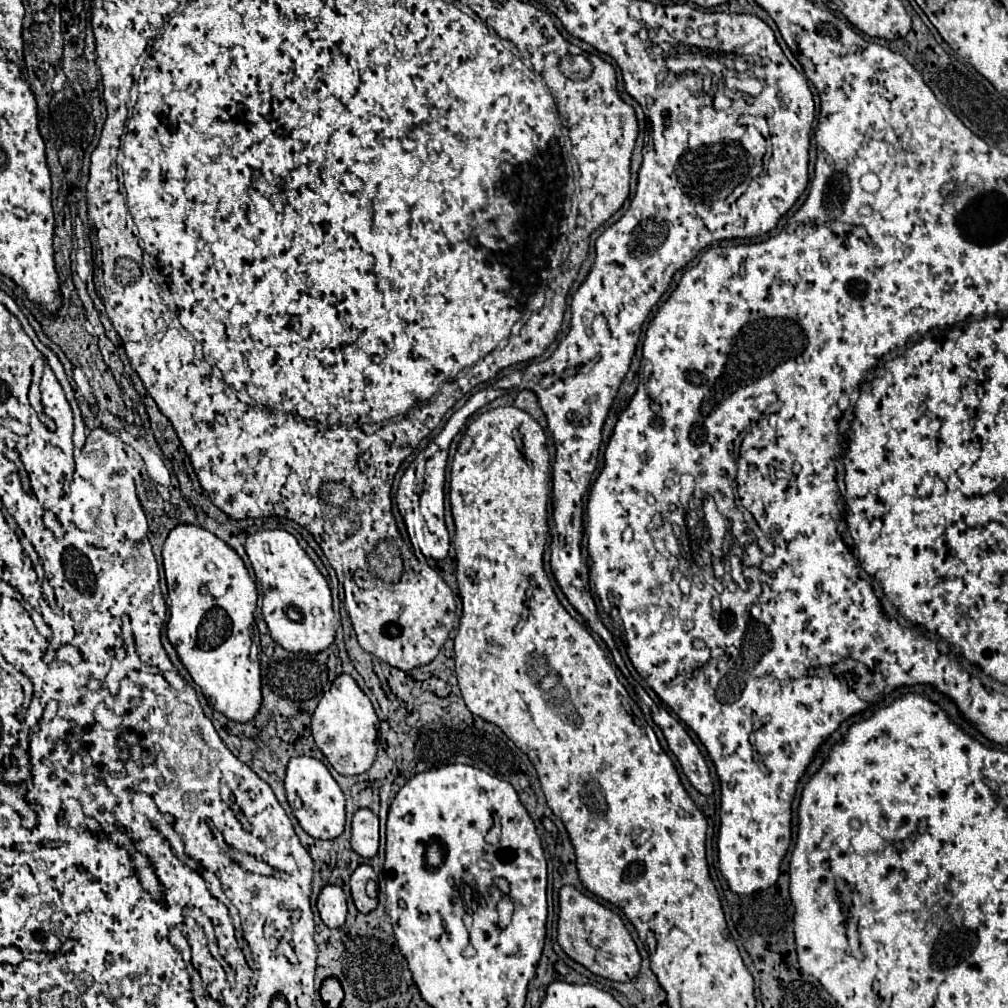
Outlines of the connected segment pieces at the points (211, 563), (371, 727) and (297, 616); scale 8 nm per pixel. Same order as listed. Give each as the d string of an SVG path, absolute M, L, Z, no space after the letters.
M178 524L166 538L164 548L164 572L168 582L168 610L170 618L166 624L168 640L176 648L182 664L200 686L204 698L214 710L222 712L234 722L250 722L262 704L260 662L250 660L254 613L257 607L258 590L250 578L242 558L212 532L192 526Z
M340 674L332 682L332 688L322 696L312 716L312 736L318 748L334 766L334 770L344 776L362 774L374 764L378 750L376 746L378 726L380 720L372 708L370 698L360 690L356 680L348 674Z
M280 528L262 530L250 534L244 548L262 588L262 616L270 628L272 640L290 652L314 654L326 650L336 634L330 588L298 540Z

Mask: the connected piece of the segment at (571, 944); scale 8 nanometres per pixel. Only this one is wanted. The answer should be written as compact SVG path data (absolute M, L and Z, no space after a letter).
M574 886L560 888L560 912L558 912L558 944L576 962L586 966L596 976L630 982L640 970L638 948L626 930L620 916L602 904L582 896Z

